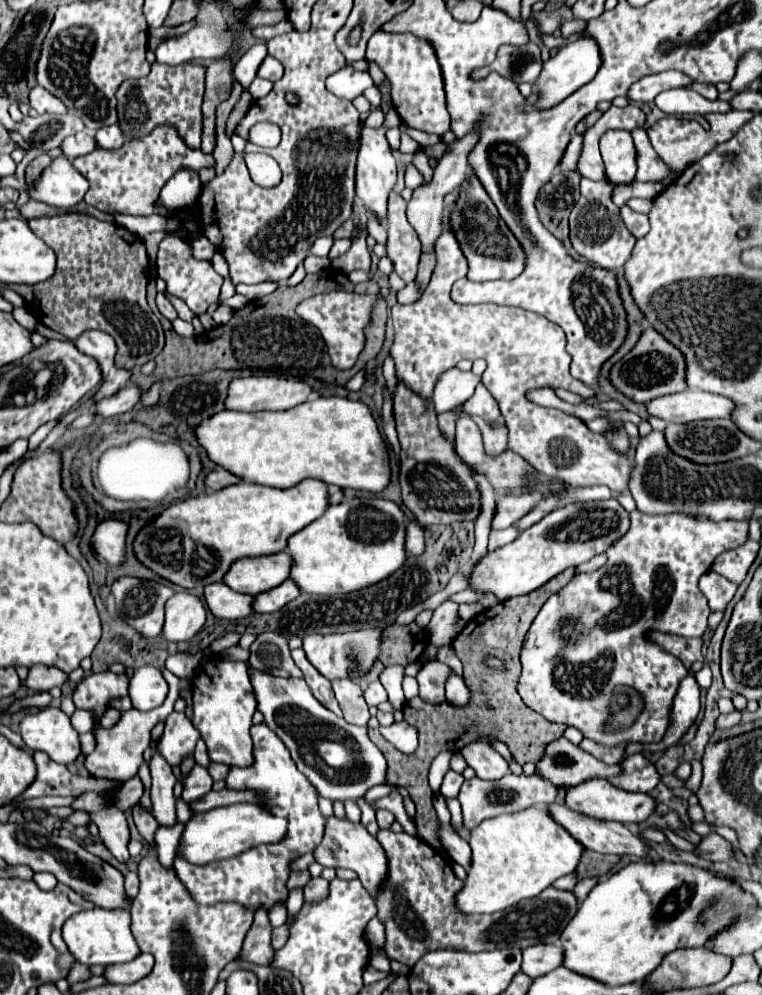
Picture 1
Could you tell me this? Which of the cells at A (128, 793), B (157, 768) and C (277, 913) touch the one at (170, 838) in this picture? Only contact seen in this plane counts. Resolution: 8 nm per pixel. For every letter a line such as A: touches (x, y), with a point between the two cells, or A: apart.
A: apart
B: touches (169, 825)
C: apart

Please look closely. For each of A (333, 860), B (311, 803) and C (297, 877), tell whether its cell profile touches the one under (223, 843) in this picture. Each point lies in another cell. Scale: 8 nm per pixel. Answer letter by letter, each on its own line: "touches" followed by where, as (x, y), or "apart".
A: apart
B: touches (245, 850)
C: apart

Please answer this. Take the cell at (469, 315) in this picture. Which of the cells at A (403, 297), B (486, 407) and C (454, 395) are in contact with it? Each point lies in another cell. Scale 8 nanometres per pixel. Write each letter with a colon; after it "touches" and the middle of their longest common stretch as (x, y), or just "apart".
A: touches (410, 303)
B: touches (492, 396)
C: touches (437, 381)

